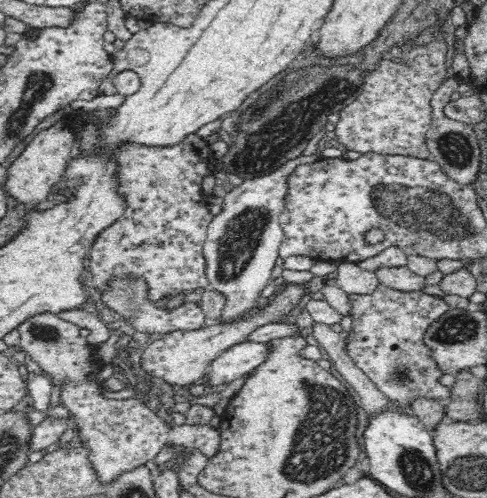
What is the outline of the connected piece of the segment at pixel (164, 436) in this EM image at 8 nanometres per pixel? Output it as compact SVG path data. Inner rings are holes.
M44 310L31 313L26 320L18 324L17 328L20 331L23 350L49 373L52 383L56 384L66 379L61 400L73 414L75 428L79 436L85 440L84 445L92 448L93 467L97 468L106 481L110 481L112 476L118 476L118 473L128 468L149 464L165 444L184 448L186 453L200 450L208 461L218 456L221 449L221 434L217 428L209 424L194 426L168 424L139 398L117 400L100 396L102 387L92 380L102 364L93 348L88 346L85 332L76 324L60 318L56 312Z

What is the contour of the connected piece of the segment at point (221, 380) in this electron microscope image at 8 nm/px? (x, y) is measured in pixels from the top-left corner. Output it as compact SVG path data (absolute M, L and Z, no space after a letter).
M242 342L226 348L214 357L206 370L208 381L205 386L230 384L246 373L252 372L263 360L266 360L267 344Z

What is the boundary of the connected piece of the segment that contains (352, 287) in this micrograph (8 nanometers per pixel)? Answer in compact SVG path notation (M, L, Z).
M342 262L336 266L336 285L349 295L372 292L379 281L370 269L364 269L358 263Z

